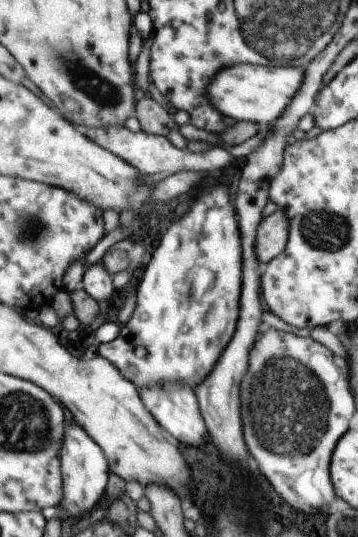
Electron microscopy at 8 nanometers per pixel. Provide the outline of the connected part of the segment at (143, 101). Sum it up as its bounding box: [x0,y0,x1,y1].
[135,96,179,136]

